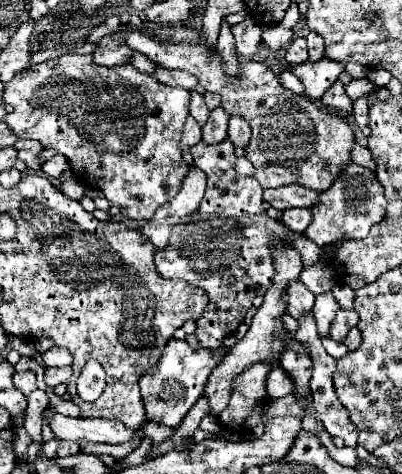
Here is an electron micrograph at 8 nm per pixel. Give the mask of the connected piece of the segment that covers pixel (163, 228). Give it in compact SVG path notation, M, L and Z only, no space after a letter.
M190 167L182 189L178 191L178 195L166 203L164 207L158 209L158 213L150 219L150 223L146 223L140 233L144 237L148 237L148 241L154 245L154 249L164 249L168 245L172 227L176 223L180 223L184 217L196 213L196 207L200 205L202 197L206 191L206 175L204 171L200 171L198 167Z

